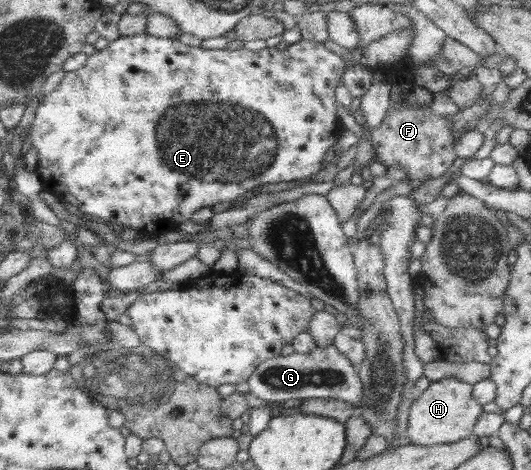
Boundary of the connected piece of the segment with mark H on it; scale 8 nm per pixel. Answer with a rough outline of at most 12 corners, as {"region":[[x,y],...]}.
{"region":[[430,382],[405,435],[425,447],[473,437],[483,405],[472,383]]}

